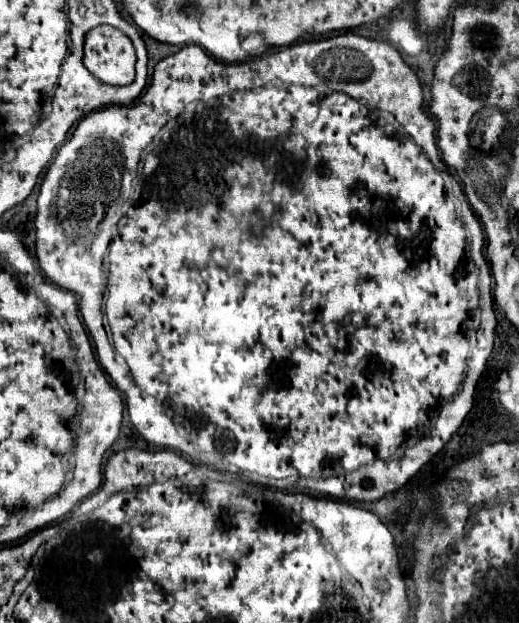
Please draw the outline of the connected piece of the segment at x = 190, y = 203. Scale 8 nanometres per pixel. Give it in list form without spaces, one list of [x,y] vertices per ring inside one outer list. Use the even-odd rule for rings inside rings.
[[[351,32],[337,34],[337,36],[327,36],[327,38],[319,38],[319,40],[297,42],[297,44],[291,44],[287,48],[281,48],[281,50],[277,50],[273,54],[265,54],[265,56],[250,58],[245,62],[234,64],[221,64],[220,60],[211,58],[201,46],[185,46],[177,54],[163,58],[153,68],[151,82],[149,82],[147,90],[139,96],[137,104],[133,104],[133,106],[109,106],[109,108],[103,108],[103,110],[95,110],[95,112],[87,114],[77,124],[71,140],[59,148],[55,162],[49,166],[49,170],[47,170],[43,182],[41,182],[41,192],[39,192],[39,198],[37,198],[35,226],[37,226],[37,258],[39,258],[39,266],[43,268],[43,272],[47,274],[47,278],[53,284],[57,284],[57,286],[61,286],[65,290],[71,290],[71,292],[75,292],[79,296],[79,310],[83,314],[85,326],[89,328],[89,332],[93,336],[99,364],[103,366],[105,374],[111,378],[115,388],[121,394],[127,394],[127,412],[129,412],[129,418],[131,418],[131,424],[135,426],[135,430],[147,442],[151,442],[155,446],[161,446],[161,448],[175,450],[175,452],[179,452],[189,459],[197,460],[201,464],[207,464],[207,466],[215,466],[217,468],[219,462],[225,462],[225,464],[237,466],[239,470],[255,472],[255,474],[261,474],[261,476],[271,476],[271,478],[295,476],[297,478],[297,486],[301,486],[301,490],[307,490],[307,492],[317,492],[317,494],[323,494],[323,496],[329,496],[329,498],[335,498],[335,500],[347,500],[347,502],[375,502],[375,500],[383,498],[385,494],[399,490],[411,476],[417,474],[417,470],[423,464],[427,464],[449,442],[449,438],[461,427],[467,412],[473,406],[473,396],[476,393],[475,387],[477,387],[481,376],[486,370],[487,361],[491,350],[493,350],[497,318],[495,318],[495,312],[493,312],[489,264],[487,264],[487,260],[483,256],[485,236],[483,236],[483,230],[481,230],[481,224],[479,224],[477,216],[471,212],[471,208],[467,204],[467,198],[462,187],[449,174],[445,162],[441,162],[441,158],[439,158],[437,144],[435,144],[435,120],[427,114],[427,110],[423,106],[423,88],[421,88],[421,84],[417,80],[417,74],[401,60],[399,52],[393,46],[389,46],[387,42],[377,42],[377,40],[363,38],[363,36],[357,36],[357,34],[351,34]],[[417,208],[419,208],[419,214],[425,214],[423,216],[425,226],[429,224],[427,232],[419,230],[421,222],[419,222],[419,216],[415,216]],[[105,316],[109,320],[109,330],[113,334],[111,342],[109,342],[107,330],[105,330]]]

